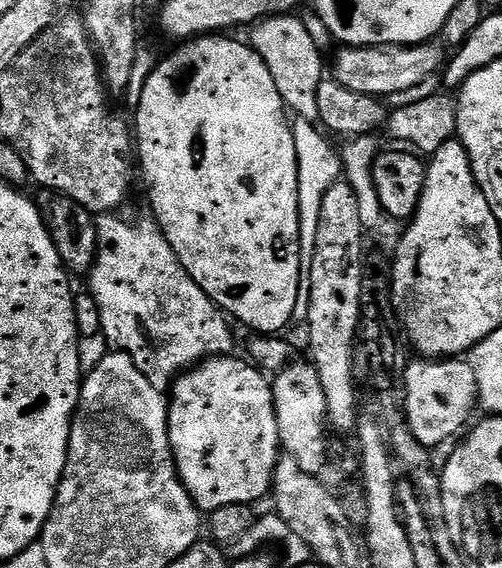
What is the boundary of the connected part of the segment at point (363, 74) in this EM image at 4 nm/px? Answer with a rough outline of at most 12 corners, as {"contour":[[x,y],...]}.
{"contour":[[430,41],[346,45],[333,78],[379,99],[435,76],[446,61]]}

